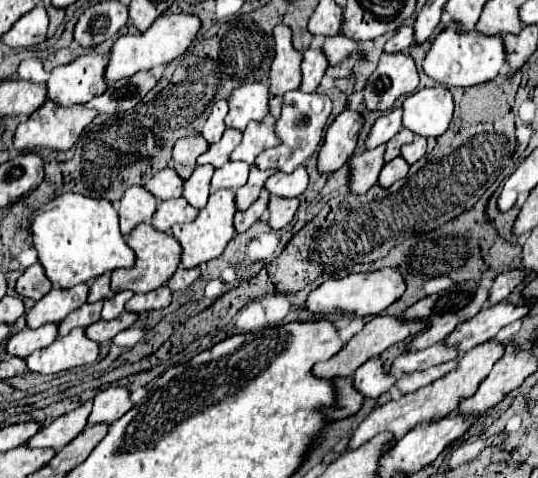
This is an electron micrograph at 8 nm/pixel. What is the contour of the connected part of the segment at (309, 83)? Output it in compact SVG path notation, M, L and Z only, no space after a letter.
M306 50L302 60L302 92L316 92L324 72L328 68L328 60L322 54L322 50Z

